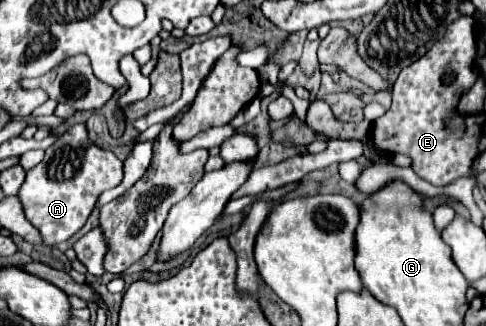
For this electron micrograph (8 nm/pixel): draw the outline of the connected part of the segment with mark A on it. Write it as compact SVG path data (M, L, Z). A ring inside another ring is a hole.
M73 124L47 150L43 162L27 172L19 200L27 220L41 232L43 244L53 246L69 240L87 222L101 192L123 180L123 162L105 148L91 142L85 124Z

